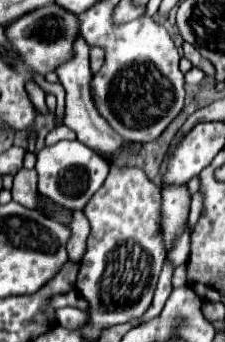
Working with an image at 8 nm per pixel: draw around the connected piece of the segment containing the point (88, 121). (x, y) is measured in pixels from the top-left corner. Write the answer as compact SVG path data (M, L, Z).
M79 39L79 45L75 45L75 57L71 61L67 61L67 65L61 65L57 69L59 81L67 91L67 107L65 107L65 125L69 129L73 129L77 133L77 139L81 143L85 143L87 147L91 147L95 153L99 155L111 155L115 149L119 149L119 145L123 143L123 139L119 137L119 133L115 133L111 129L111 125L107 123L107 119L101 117L101 113L95 107L93 95L91 95L91 65L89 65L89 45Z

